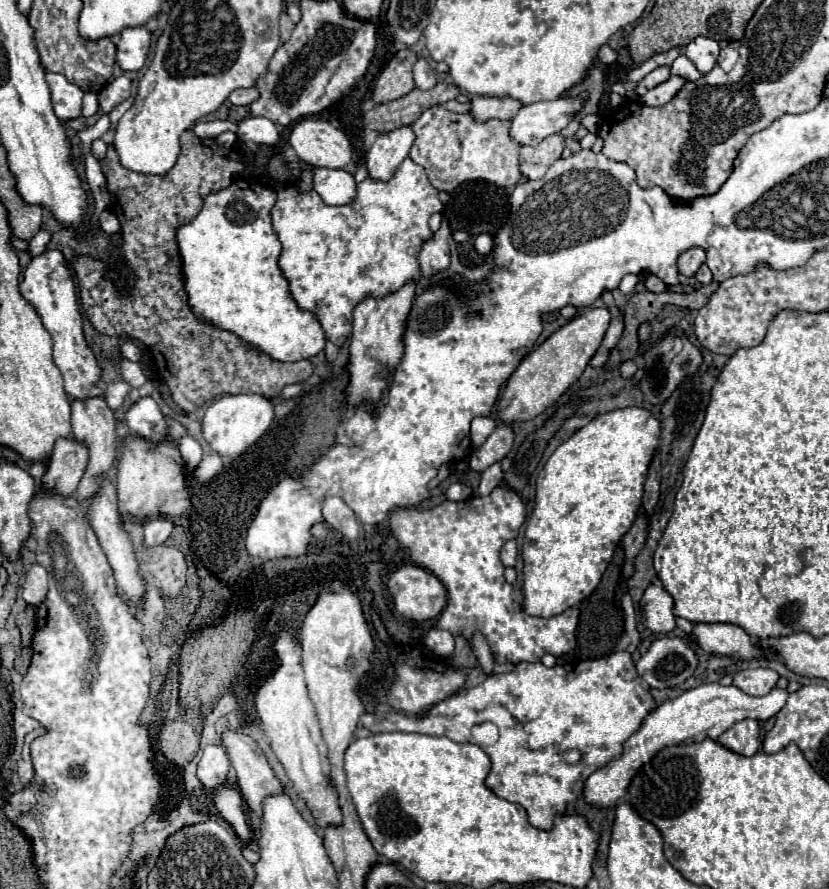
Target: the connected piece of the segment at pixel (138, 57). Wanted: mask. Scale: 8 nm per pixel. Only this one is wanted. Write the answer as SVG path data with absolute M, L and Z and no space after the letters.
M144 26L124 28L120 32L116 62L124 72L140 70L146 64L148 50L150 50L150 32Z

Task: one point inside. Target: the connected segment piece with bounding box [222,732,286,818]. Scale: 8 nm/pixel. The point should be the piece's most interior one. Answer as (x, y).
(257, 780)

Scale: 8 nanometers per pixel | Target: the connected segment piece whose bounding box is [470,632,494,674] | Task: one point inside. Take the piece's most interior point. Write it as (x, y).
(480, 647)

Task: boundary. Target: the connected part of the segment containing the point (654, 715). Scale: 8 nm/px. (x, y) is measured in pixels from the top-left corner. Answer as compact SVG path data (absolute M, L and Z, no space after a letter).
M702 684L698 688L692 688L684 694L680 694L674 700L668 700L660 704L656 710L652 710L646 720L642 722L640 730L634 732L622 750L622 756L610 760L606 766L596 770L584 786L584 796L586 802L598 804L602 808L614 806L618 798L626 794L626 788L630 780L634 778L636 770L646 764L658 750L666 746L676 746L676 744L694 744L702 742L704 738L718 738L724 734L734 722L740 722L744 718L756 718L756 720L768 720L776 716L782 708L784 702L788 700L788 690L774 688L766 696L750 696L742 692L738 686L722 686L722 684Z

